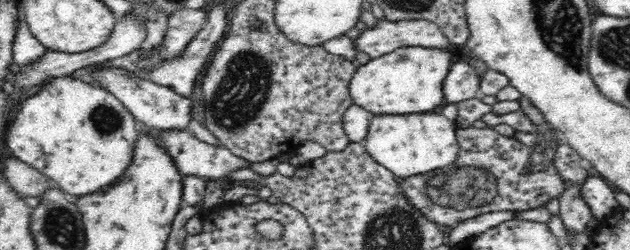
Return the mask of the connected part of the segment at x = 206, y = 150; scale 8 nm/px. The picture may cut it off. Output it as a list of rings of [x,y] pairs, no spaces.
[[[160,129],[143,131],[148,137],[152,137],[159,148],[165,152],[172,161],[172,164],[178,169],[181,175],[197,175],[205,180],[216,180],[223,177],[231,177],[231,173],[248,167],[248,162],[236,155],[233,155],[223,145],[212,145],[197,139],[195,133],[183,129]]]

